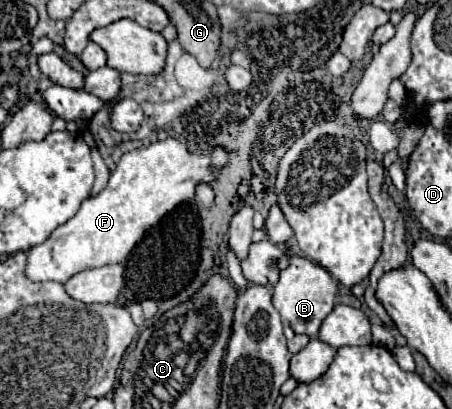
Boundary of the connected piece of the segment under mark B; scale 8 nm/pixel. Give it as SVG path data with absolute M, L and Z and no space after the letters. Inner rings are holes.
M291 258L289 268L281 272L279 282L273 288L273 306L281 314L281 322L285 326L291 326L295 334L307 334L309 338L315 338L319 334L321 322L335 306L335 294L337 294L337 282L331 278L331 274L307 260L307 258Z

